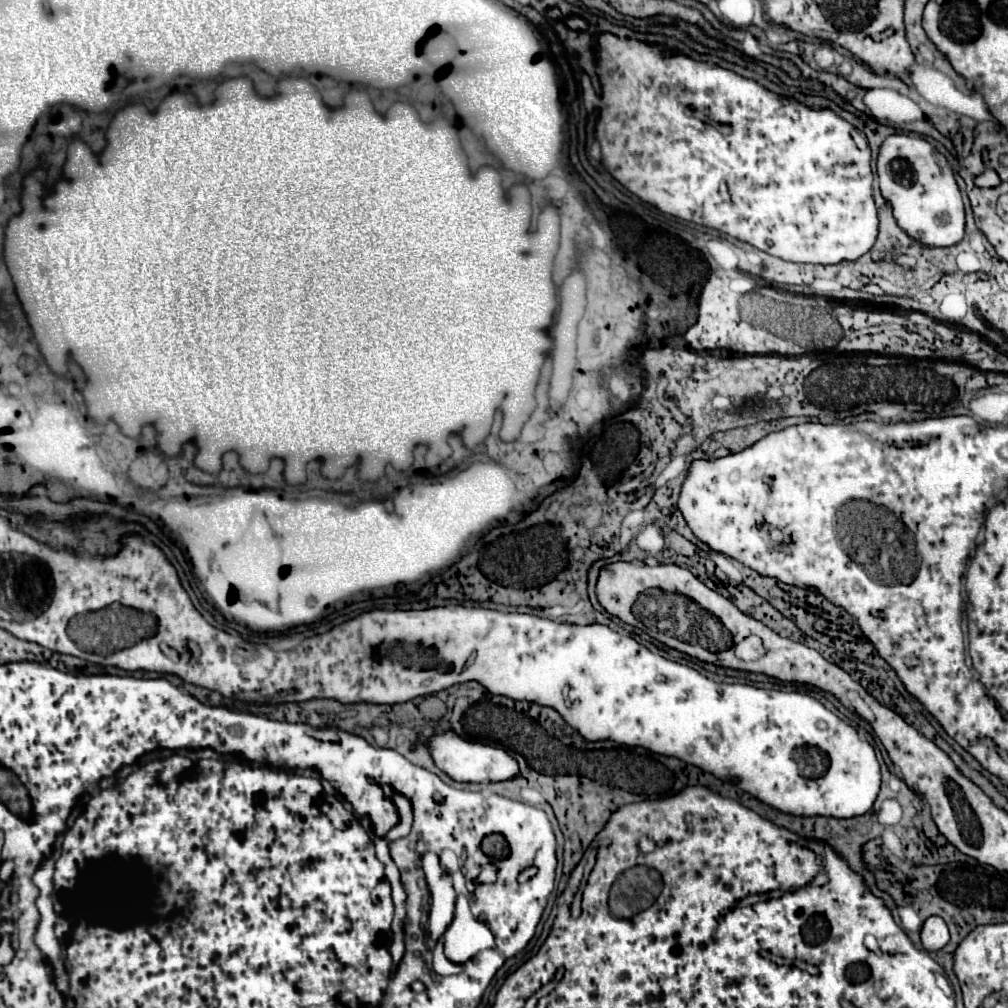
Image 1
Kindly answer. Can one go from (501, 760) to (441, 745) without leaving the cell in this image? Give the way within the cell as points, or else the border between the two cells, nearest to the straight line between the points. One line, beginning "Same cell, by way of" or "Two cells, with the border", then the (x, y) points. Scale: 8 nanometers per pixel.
Same cell, by way of (497, 756)

